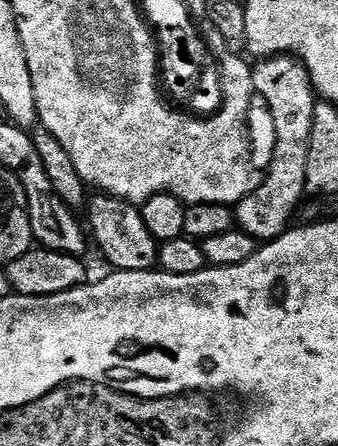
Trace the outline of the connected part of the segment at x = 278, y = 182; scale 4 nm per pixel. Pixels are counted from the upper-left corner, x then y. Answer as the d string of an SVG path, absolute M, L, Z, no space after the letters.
M279 56L276 58L263 58L253 67L254 94L266 101L270 109L270 118L274 121L274 134L278 143L274 146L274 155L270 158L270 171L266 179L259 181L254 191L236 206L236 222L246 234L251 234L259 243L273 243L281 234L286 233L295 217L299 202L303 201L306 189L306 173L308 172L308 144L312 136L312 116L316 91L310 82L310 74L303 62L293 56Z

